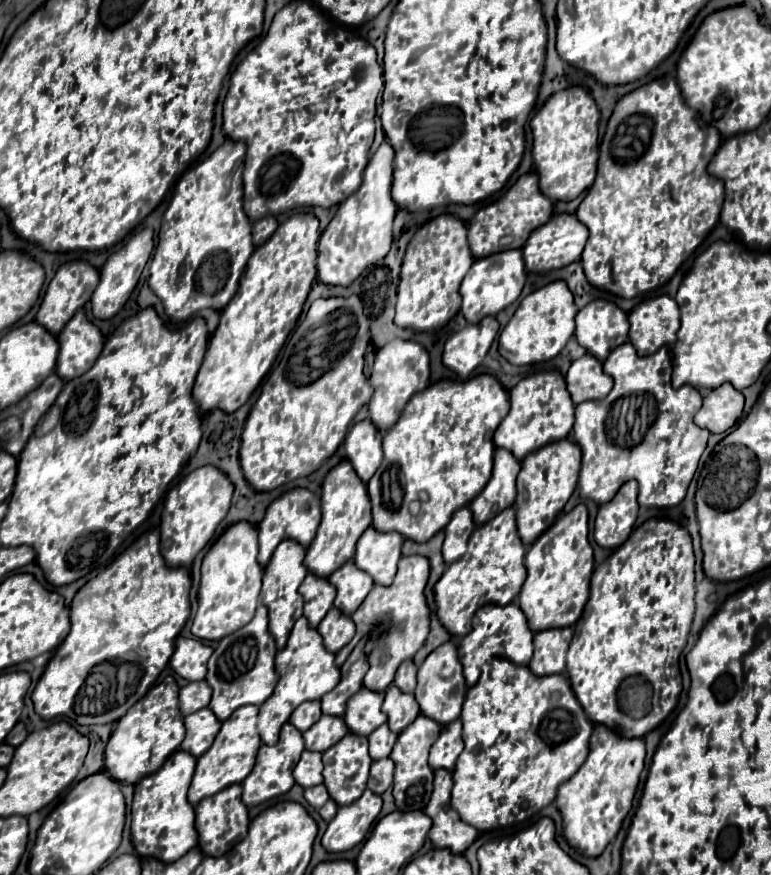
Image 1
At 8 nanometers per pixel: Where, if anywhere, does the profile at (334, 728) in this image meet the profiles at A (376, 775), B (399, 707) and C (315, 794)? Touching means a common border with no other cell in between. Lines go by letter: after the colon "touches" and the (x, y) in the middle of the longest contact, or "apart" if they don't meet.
A: apart
B: apart
C: apart

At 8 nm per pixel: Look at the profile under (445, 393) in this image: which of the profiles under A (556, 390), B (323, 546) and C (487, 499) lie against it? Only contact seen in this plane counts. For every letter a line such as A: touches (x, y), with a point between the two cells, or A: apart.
A: touches (502, 419)
B: touches (370, 504)
C: touches (488, 480)

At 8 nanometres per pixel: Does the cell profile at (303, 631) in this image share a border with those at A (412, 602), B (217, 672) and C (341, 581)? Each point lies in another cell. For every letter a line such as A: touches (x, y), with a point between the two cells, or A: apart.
A: touches (334, 661)
B: touches (276, 682)
C: apart

